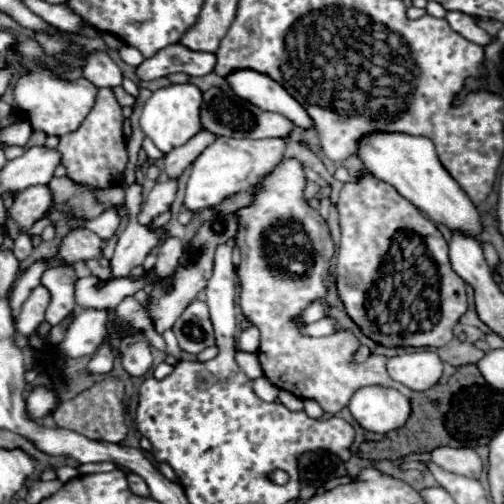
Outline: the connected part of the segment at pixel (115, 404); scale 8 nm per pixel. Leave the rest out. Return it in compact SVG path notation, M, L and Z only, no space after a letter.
M104 377L102 381L94 383L90 389L76 395L72 401L60 403L52 417L58 427L76 431L94 441L108 441L108 443L122 443L128 435L128 427L124 421L124 383L118 377Z

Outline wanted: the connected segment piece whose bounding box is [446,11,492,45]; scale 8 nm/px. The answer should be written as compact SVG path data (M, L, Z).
M450 11L450 13L446 15L446 21L450 23L450 27L452 27L456 33L460 33L462 37L466 37L468 41L472 41L472 43L476 43L476 45L484 45L484 43L488 43L488 39L492 39L484 29L480 29L480 27L474 23L472 17L468 17L468 15L464 15L464 13Z

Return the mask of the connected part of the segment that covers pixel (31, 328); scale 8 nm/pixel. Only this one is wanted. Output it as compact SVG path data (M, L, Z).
M38 285L30 293L30 297L26 299L26 303L22 305L16 329L22 335L32 335L38 329L38 325L44 321L44 313L46 313L48 303L50 303L50 291L44 285Z

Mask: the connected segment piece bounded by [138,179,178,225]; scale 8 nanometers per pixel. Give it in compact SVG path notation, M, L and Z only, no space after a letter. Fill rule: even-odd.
M166 179L162 183L156 183L154 189L148 193L146 201L142 203L142 209L138 213L138 221L144 221L144 225L148 225L160 213L170 209L170 205L176 199L176 191L178 191L178 179Z

